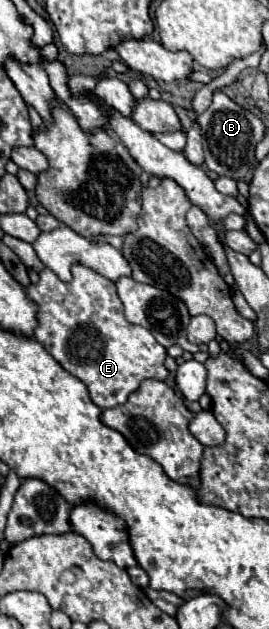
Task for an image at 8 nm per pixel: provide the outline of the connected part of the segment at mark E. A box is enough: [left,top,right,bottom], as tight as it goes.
[27,263,169,409]

